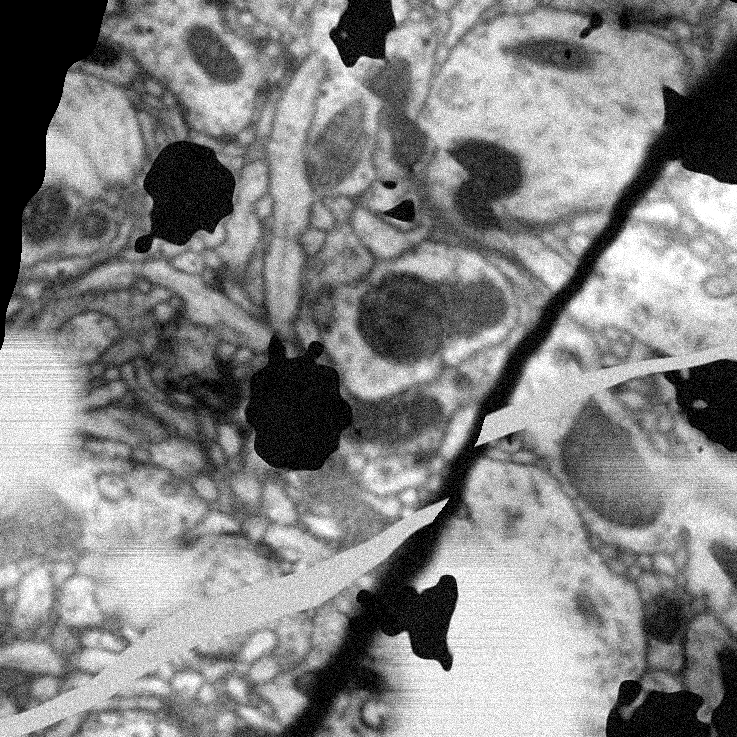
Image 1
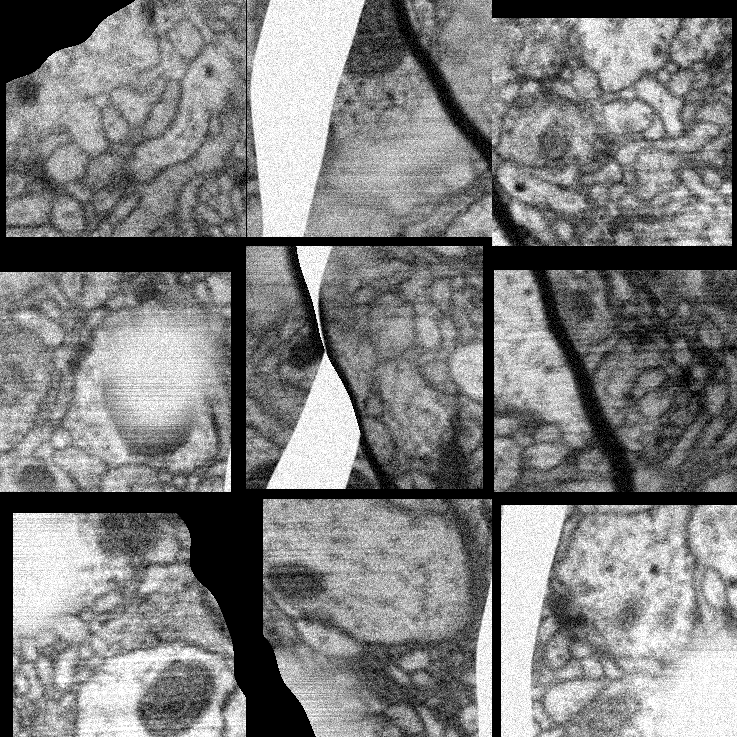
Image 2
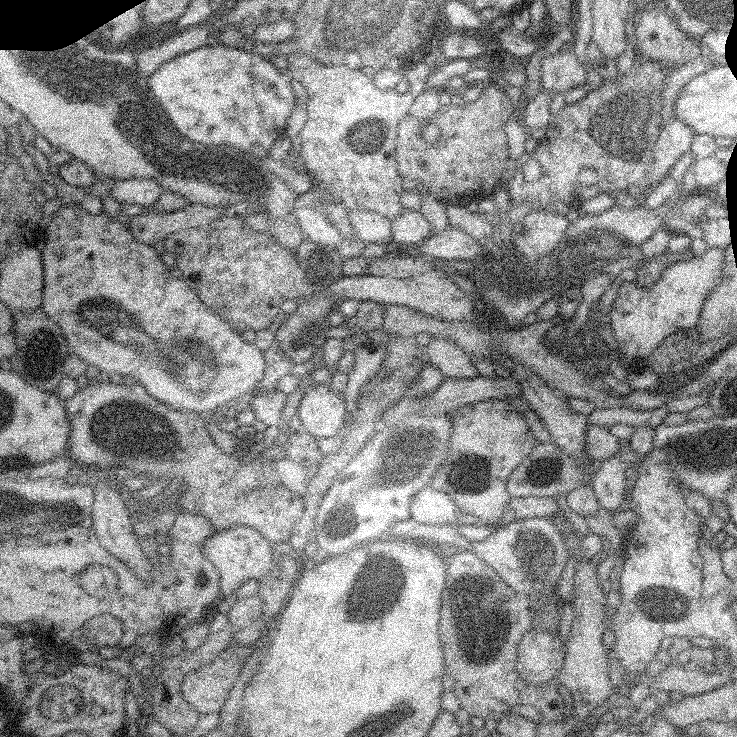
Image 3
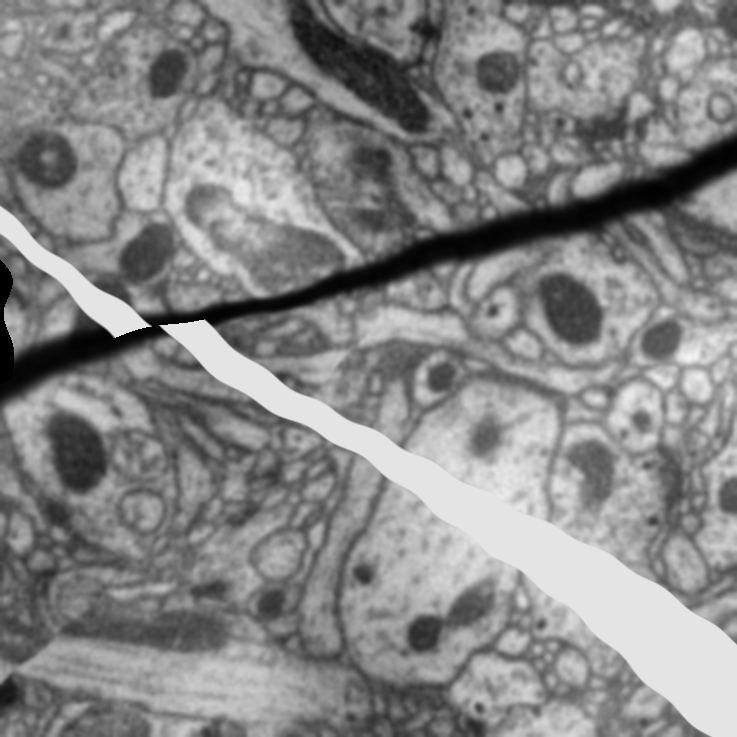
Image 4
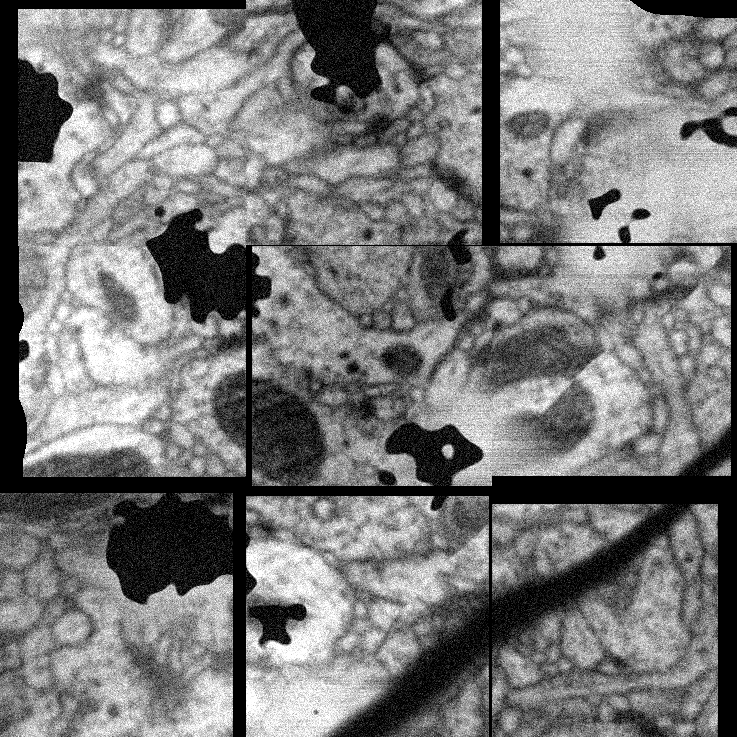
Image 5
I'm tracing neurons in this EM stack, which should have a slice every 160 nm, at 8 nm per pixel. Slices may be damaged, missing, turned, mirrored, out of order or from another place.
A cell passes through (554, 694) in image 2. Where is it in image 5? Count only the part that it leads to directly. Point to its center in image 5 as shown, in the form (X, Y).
(583, 647)

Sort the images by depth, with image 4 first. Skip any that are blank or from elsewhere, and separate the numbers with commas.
4, 3, 1, 5, 2

